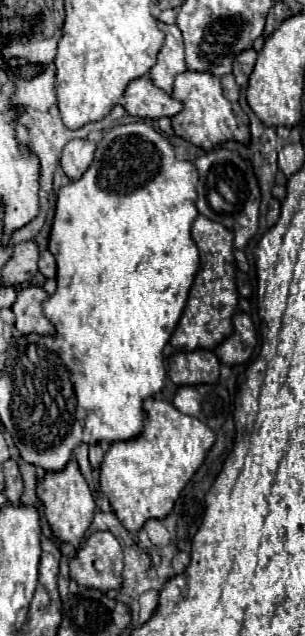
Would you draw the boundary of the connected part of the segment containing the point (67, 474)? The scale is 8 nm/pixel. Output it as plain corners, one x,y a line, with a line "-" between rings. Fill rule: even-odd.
71,458
67,462
67,466
63,470
57,472
45,472
43,480
37,484
37,496
43,500
45,504
45,512
47,512
47,520
49,526
53,530
53,534
63,540
73,544
75,548
79,548
85,530
89,528
91,520
93,520
93,510
95,510
95,500
93,494
85,482
85,478
79,472
77,460

